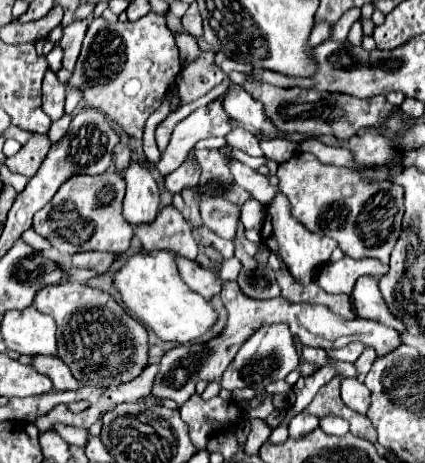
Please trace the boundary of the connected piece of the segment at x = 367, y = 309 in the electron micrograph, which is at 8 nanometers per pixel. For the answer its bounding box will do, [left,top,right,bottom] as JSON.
[352,276,404,330]

